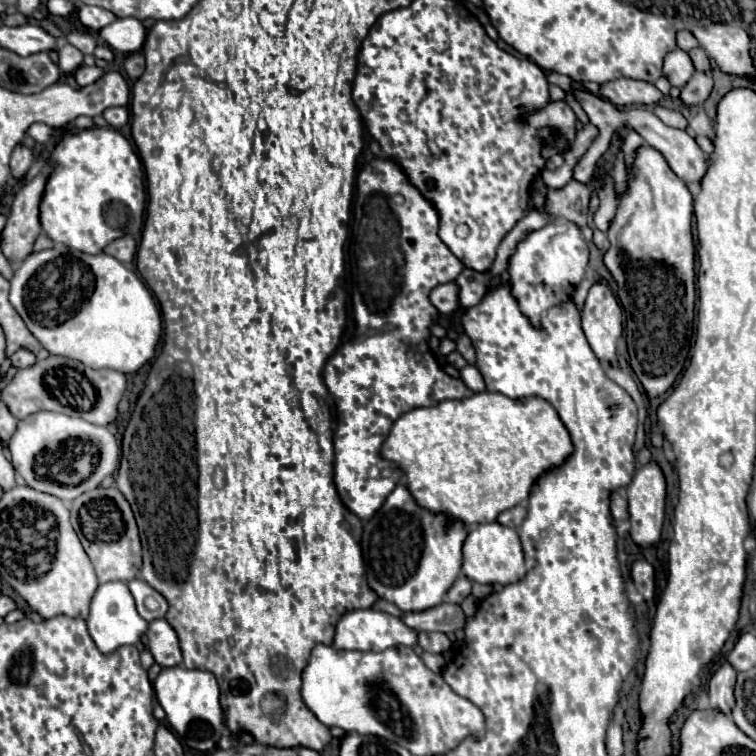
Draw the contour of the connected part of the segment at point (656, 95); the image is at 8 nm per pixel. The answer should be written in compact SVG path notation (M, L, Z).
M625 77L603 83L601 95L617 107L655 105L663 97L663 93L653 83L637 81L637 79L625 79Z

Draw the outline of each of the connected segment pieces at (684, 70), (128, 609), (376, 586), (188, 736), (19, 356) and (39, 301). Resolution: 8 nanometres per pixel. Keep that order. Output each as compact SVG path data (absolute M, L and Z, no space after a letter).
M675 49L665 57L665 67L663 67L663 75L669 79L669 83L673 87L683 87L689 77L695 73L695 67L691 63L691 57L683 51L683 49Z
M113 581L113 583L101 583L97 587L93 601L91 601L91 613L87 617L87 627L89 627L91 639L95 641L97 649L101 649L101 653L113 653L117 647L135 645L147 631L149 623L137 613L135 601L133 601L133 595L127 583Z
M399 483L385 499L383 507L363 527L363 559L367 569L369 587L381 597L395 603L403 611L425 611L443 601L447 589L455 583L461 571L461 545L467 537L467 525L463 521L449 521L443 513L429 513L417 505L407 485Z
M183 665L161 669L153 681L157 701L161 703L169 727L175 735L195 751L213 751L225 733L225 715L219 705L219 685L213 673L203 669L187 669Z
M19 349L19 351L15 351L15 353L11 355L11 363L13 363L17 369L31 367L35 361L37 361L37 359L35 359L35 355L33 355L33 353L29 353L29 351L25 351L25 349Z
M57 243L51 249L35 251L15 269L11 277L11 305L25 321L27 329L51 353L81 361L91 369L115 369L133 373L153 359L157 341L161 337L161 315L153 295L145 283L111 255L87 255L67 245Z

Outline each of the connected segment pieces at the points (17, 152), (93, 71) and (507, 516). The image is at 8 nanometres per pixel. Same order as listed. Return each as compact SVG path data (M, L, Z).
M23 141L17 143L17 147L13 149L13 155L11 155L11 175L15 179L23 179L23 175L31 167L31 163L33 163L31 149Z
M81 65L81 67L73 73L73 77L75 77L75 81L77 81L79 85L91 85L91 83L97 81L101 75L103 75L103 71L101 71L99 67L87 67L87 65Z
M515 505L515 507L507 509L507 511L503 511L503 513L497 517L497 521L499 521L501 525L507 525L507 527L517 529L517 527L523 523L525 515L527 515L527 507L525 507L525 505Z

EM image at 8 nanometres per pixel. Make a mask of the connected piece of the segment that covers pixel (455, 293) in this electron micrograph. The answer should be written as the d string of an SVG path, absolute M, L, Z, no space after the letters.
M455 281L445 283L445 285L437 285L431 291L431 303L439 309L439 313L443 315L451 315L459 309L459 285Z

